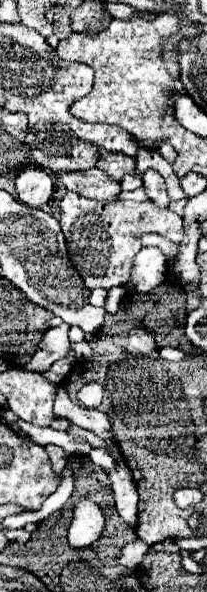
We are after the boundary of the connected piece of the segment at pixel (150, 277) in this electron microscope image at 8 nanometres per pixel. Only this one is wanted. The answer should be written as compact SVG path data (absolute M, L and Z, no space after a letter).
M141 247L133 257L131 279L125 284L129 292L147 293L167 279L167 257L157 247Z

